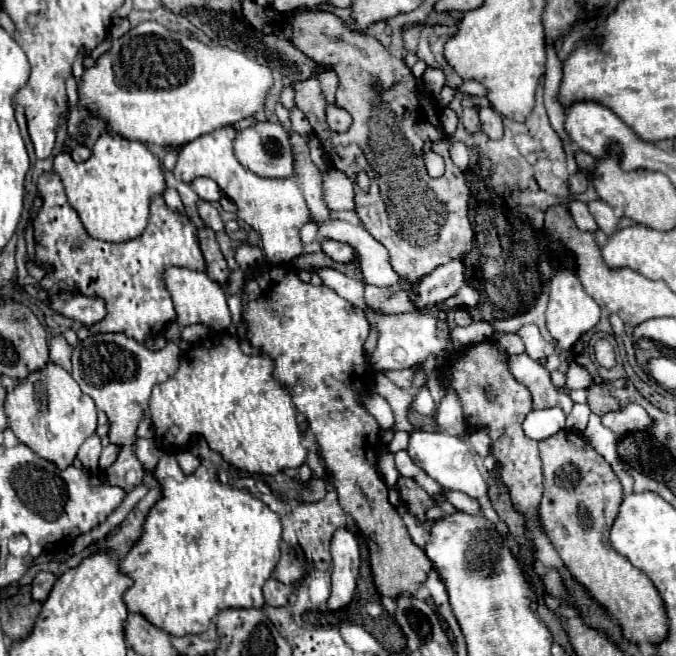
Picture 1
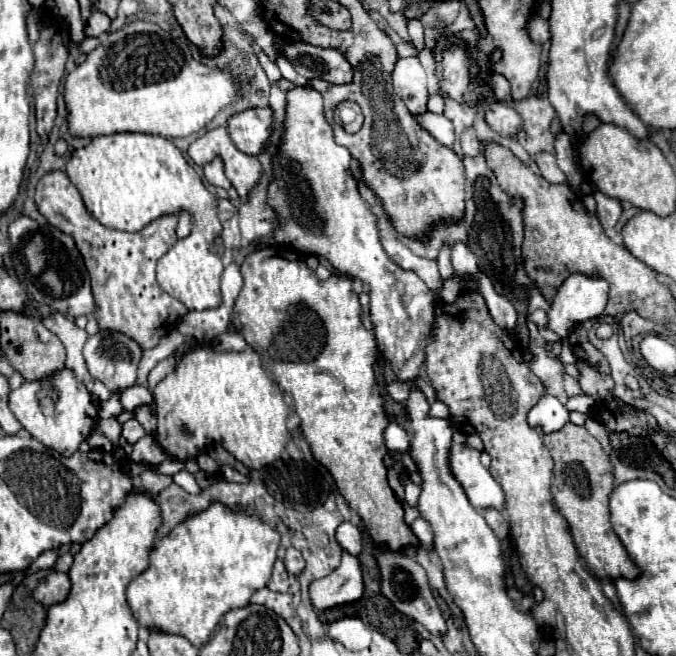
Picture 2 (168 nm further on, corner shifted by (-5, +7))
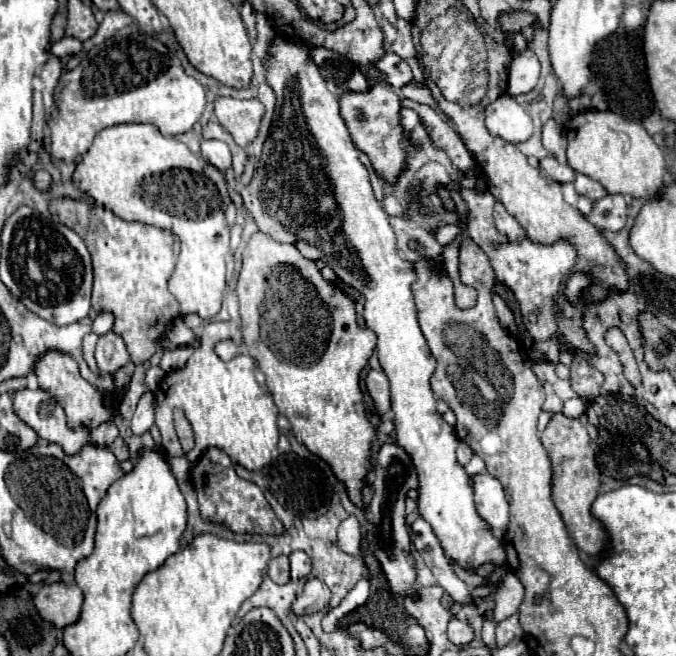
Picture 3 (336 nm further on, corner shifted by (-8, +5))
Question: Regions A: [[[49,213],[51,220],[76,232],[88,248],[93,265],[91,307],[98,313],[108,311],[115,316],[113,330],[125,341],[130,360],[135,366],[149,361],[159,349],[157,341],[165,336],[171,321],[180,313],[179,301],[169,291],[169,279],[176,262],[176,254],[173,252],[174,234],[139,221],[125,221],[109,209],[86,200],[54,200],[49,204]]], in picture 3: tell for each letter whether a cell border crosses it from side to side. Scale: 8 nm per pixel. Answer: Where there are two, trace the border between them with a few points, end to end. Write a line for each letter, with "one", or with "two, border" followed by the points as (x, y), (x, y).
A: one

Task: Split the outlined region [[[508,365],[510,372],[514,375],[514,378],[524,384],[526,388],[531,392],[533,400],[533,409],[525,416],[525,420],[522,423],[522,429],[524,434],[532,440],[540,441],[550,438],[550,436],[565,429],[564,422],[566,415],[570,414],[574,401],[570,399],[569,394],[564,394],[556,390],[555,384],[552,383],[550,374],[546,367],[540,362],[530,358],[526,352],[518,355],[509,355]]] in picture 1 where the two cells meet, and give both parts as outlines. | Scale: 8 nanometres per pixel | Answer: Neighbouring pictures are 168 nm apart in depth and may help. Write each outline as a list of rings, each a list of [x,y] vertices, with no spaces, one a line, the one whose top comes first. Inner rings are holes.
[[[526,352],[518,355],[509,355],[508,365],[514,378],[524,384],[531,392],[533,409],[561,408],[564,414],[570,414],[574,401],[569,394],[556,390],[546,367],[530,358]]]
[[[558,407],[532,409],[525,416],[522,429],[528,438],[540,443],[540,441],[550,438],[556,432],[565,429],[566,417],[564,411],[561,411],[561,408]]]

